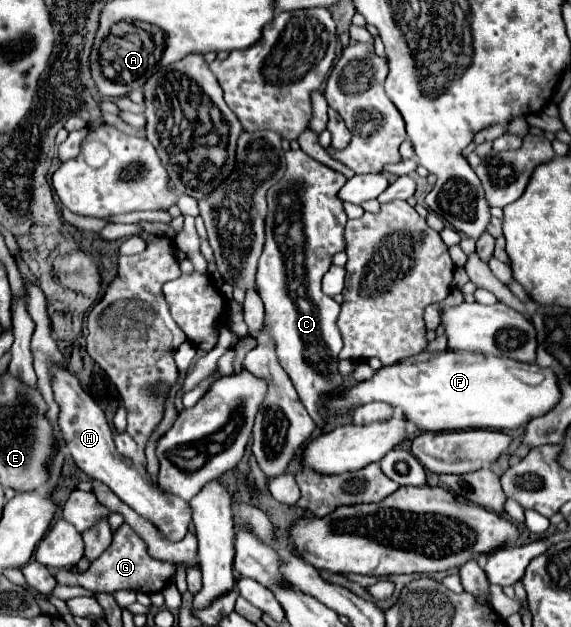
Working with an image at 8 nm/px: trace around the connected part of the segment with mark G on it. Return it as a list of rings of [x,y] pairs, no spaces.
[[[126,524],[114,532],[112,544],[102,552],[102,556],[90,564],[90,568],[84,574],[60,570],[56,574],[58,584],[70,584],[70,586],[82,586],[90,592],[116,592],[116,590],[138,590],[138,592],[160,592],[170,578],[174,576],[174,566],[170,562],[156,560],[148,554],[146,542]]]

